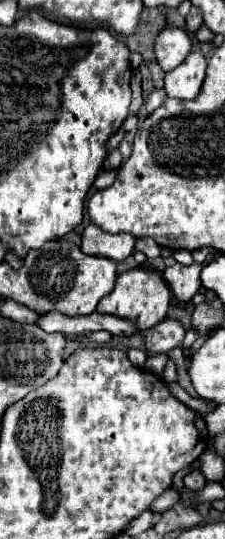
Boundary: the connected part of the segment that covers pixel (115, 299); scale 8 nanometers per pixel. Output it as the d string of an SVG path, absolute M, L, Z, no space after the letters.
M131 268L131 270L123 272L117 278L117 284L115 284L113 292L107 294L105 298L101 298L101 302L97 304L97 312L101 312L101 314L115 314L115 316L121 316L121 318L129 318L141 330L147 330L151 326L159 324L167 316L169 306L171 306L171 292L169 292L169 286L165 284L163 276L157 274L155 270Z

